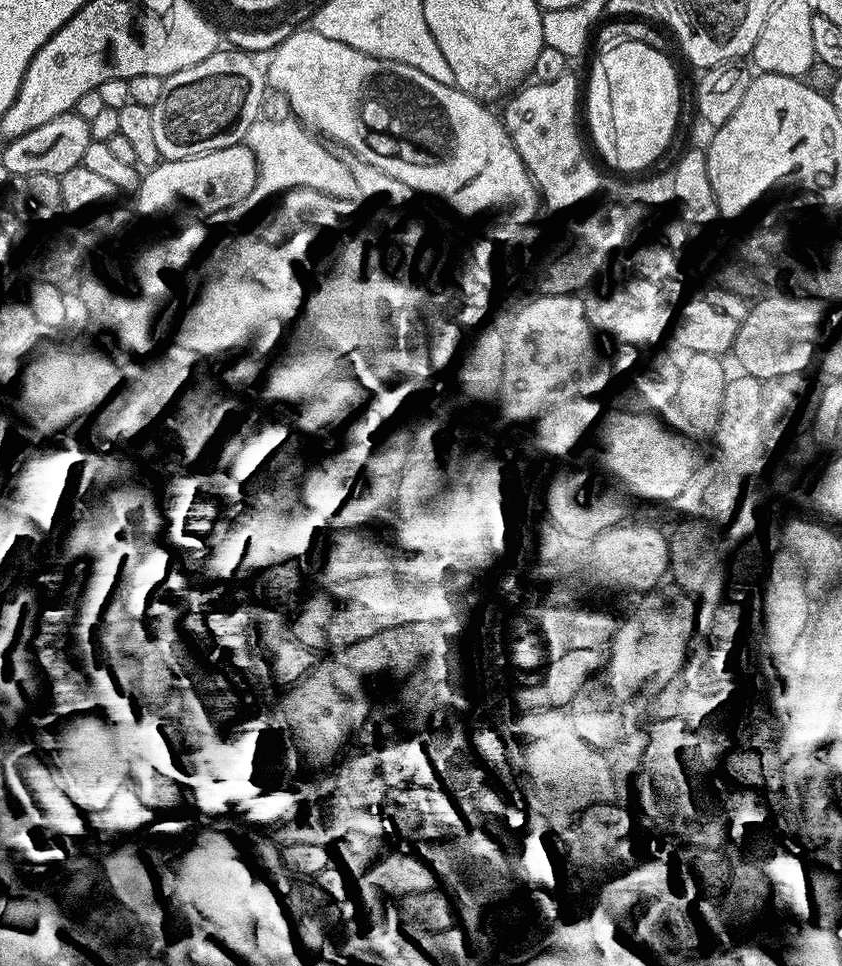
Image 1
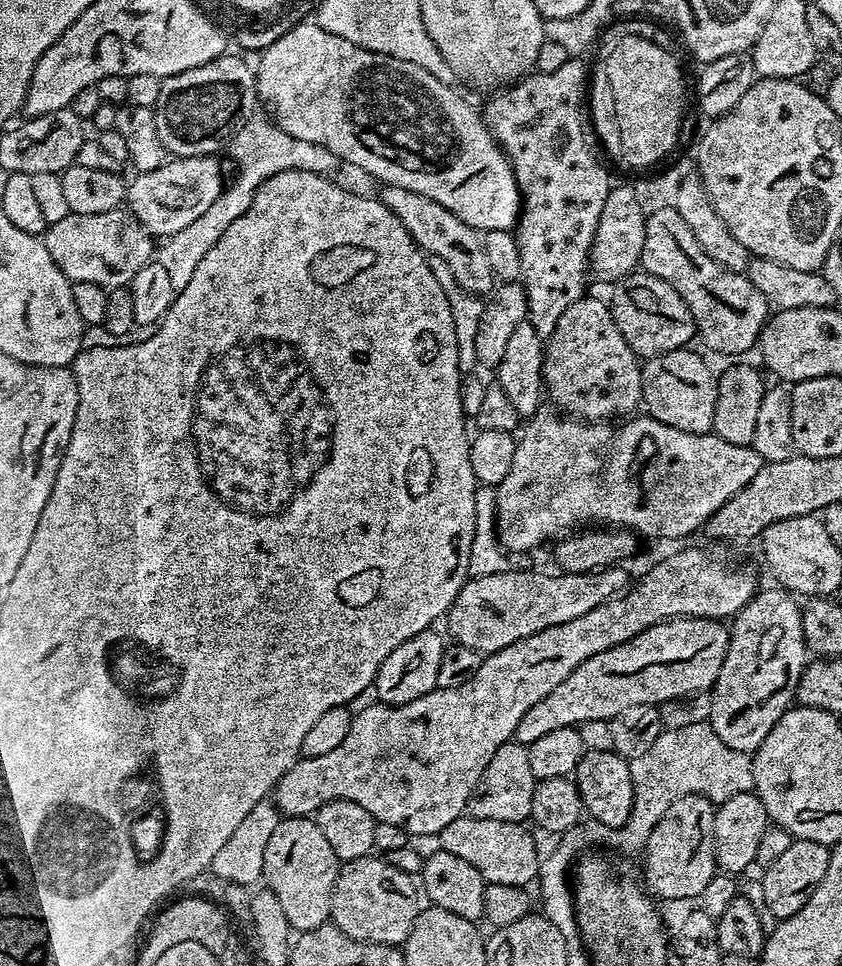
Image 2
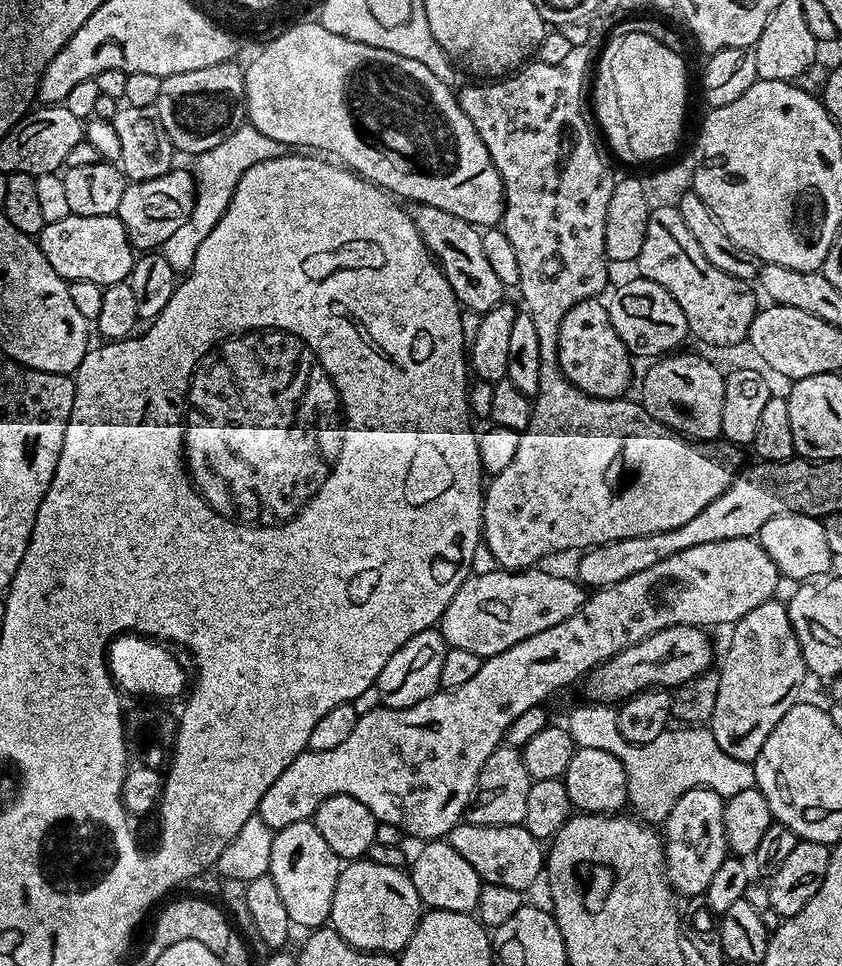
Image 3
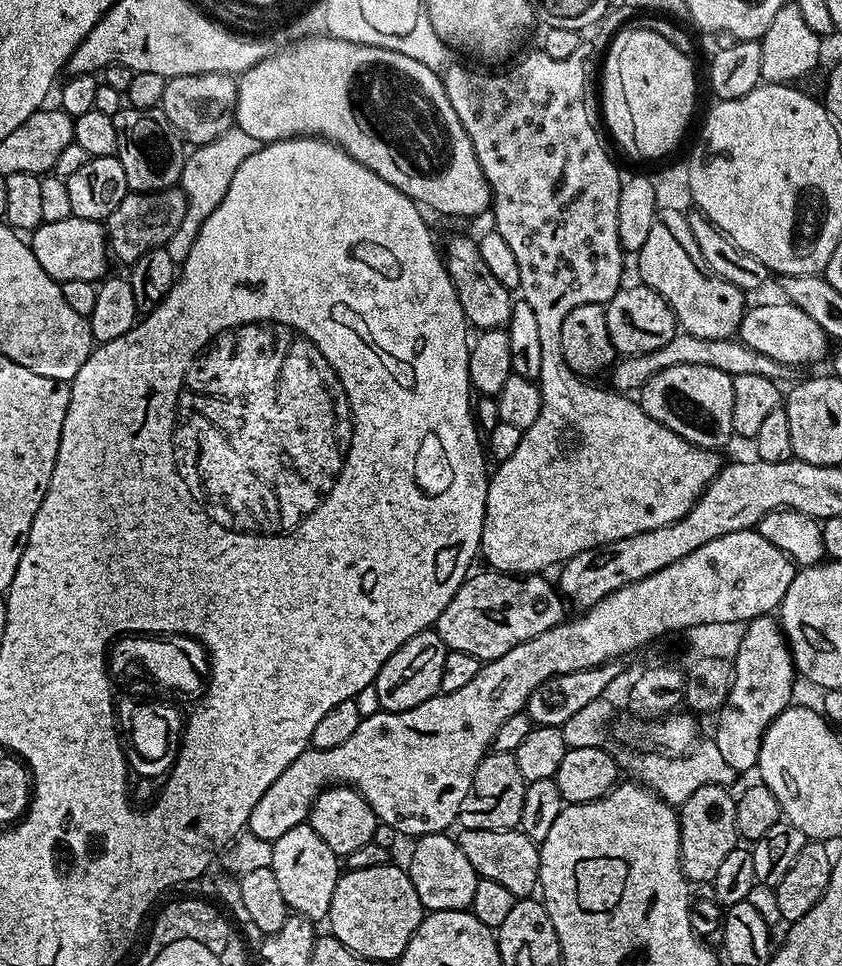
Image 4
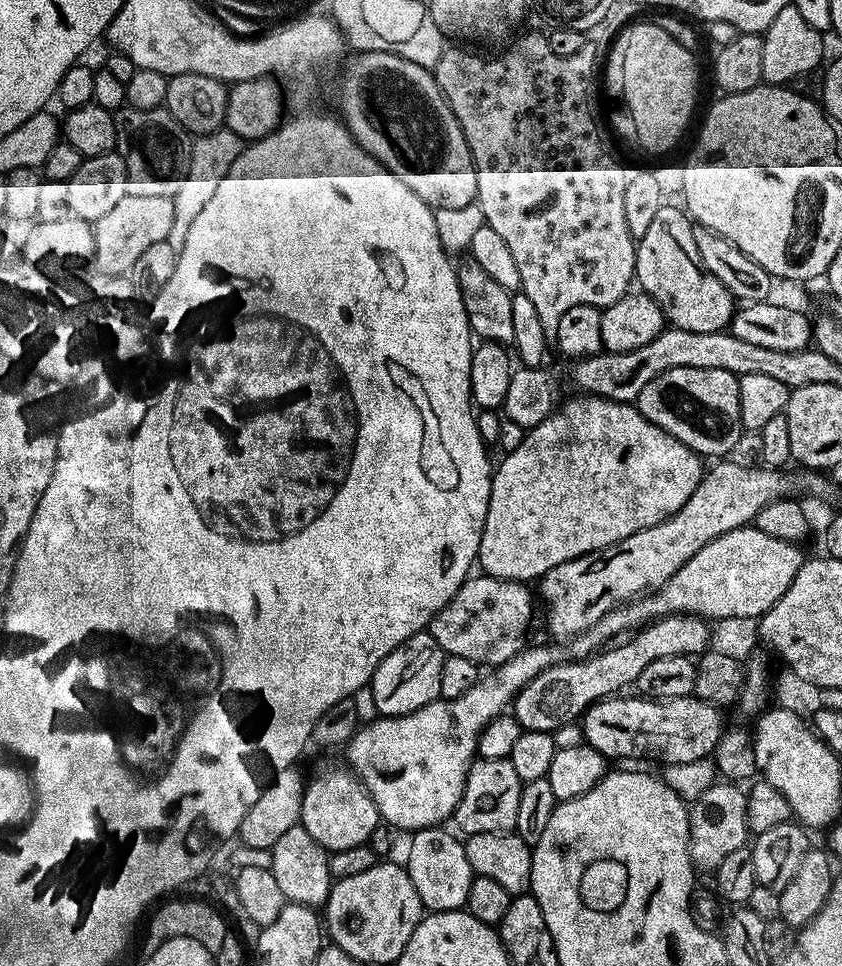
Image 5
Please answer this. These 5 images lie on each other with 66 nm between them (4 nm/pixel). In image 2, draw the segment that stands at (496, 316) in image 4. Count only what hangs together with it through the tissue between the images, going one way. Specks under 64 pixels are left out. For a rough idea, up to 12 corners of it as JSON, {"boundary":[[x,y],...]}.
{"boundary":[[403,186],[379,200],[421,252],[441,257],[462,290],[494,287],[481,233]]}

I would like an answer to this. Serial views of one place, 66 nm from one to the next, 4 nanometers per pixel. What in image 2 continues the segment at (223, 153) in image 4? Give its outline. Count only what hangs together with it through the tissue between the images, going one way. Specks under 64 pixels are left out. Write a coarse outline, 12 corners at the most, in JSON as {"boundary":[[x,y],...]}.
{"boundary":[[271,119],[232,135],[236,177],[158,262],[174,290],[194,278],[210,246],[242,218],[274,174],[332,174],[326,146],[286,134]]}

